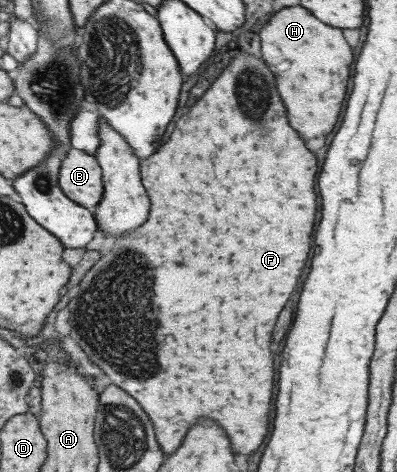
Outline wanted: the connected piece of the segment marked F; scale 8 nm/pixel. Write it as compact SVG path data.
M238 53L236 57L232 57L232 61L202 93L202 97L190 107L190 111L186 111L176 121L176 127L170 131L168 141L162 143L156 149L156 153L152 153L152 157L139 161L140 179L150 199L150 215L142 225L134 229L134 233L123 233L123 236L118 236L113 241L112 247L104 255L99 256L76 284L76 293L68 301L69 336L78 343L86 358L106 374L111 384L117 385L140 403L140 407L146 411L154 425L154 435L160 443L160 449L168 455L180 445L182 435L188 427L194 425L198 417L214 419L216 425L226 431L234 453L250 455L262 443L264 435L268 433L268 407L274 385L270 333L274 329L274 321L280 313L280 307L294 291L304 261L310 253L310 235L316 219L314 177L318 171L318 163L316 158L312 157L312 153L304 147L304 141L296 135L296 131L290 129L286 121L286 109L280 103L280 97L274 89L274 77L260 57L246 53Z

